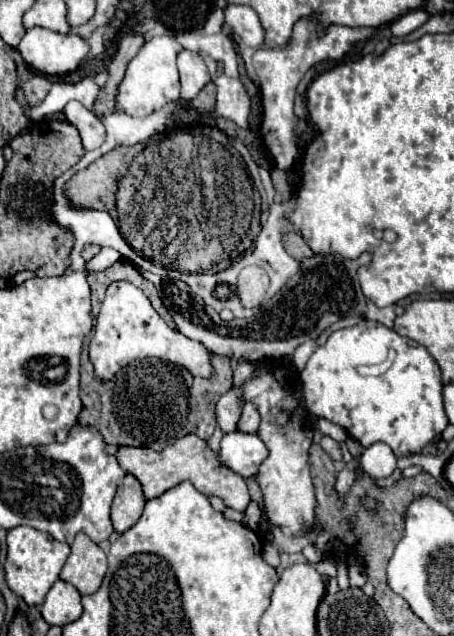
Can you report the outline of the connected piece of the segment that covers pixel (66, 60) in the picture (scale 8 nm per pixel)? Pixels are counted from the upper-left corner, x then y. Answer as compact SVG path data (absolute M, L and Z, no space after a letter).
M31 28L17 50L37 72L59 76L73 72L79 66L89 52L89 44L81 36L55 34L47 28Z

